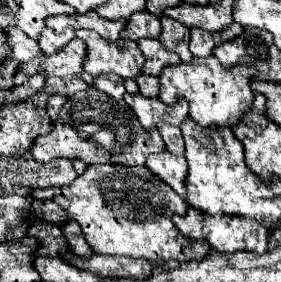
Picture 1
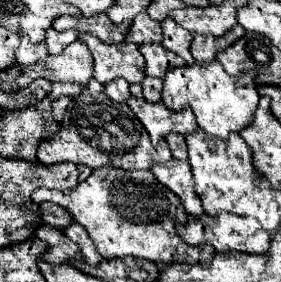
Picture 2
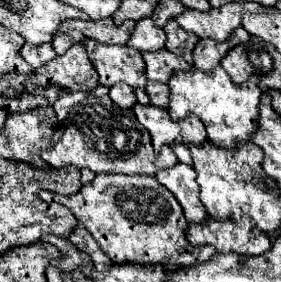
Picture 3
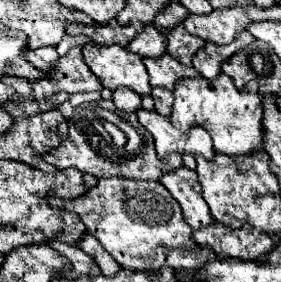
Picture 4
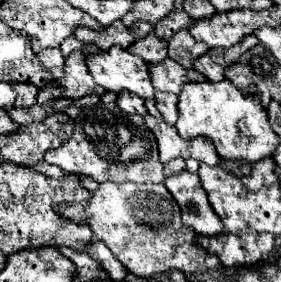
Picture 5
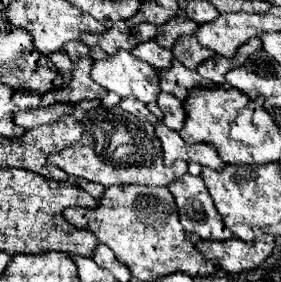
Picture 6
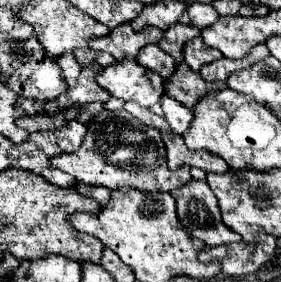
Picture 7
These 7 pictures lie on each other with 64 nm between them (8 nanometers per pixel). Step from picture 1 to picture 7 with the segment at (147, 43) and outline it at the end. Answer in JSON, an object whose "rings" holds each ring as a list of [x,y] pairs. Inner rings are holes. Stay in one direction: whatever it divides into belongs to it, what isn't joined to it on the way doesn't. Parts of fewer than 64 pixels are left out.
{"rings":[[[184,62],[178,66],[176,76],[172,80],[166,80],[166,94],[174,100],[182,102],[188,110],[194,110],[194,106],[206,96],[206,82],[198,72],[188,68]]]}

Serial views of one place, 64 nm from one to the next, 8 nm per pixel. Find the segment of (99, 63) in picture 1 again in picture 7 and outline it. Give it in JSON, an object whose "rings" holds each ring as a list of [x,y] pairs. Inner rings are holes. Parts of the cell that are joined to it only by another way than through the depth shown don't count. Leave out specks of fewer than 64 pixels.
{"rings":[[[136,60],[116,62],[98,72],[96,82],[114,98],[134,100],[142,108],[150,108],[164,94],[164,80],[152,72],[144,72]]]}

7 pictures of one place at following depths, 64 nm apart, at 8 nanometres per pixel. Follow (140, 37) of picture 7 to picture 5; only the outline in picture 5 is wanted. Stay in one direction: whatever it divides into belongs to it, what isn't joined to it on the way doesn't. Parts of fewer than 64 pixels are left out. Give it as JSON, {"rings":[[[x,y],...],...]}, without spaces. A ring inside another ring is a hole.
{"rings":[[[122,22],[110,24],[102,32],[94,32],[94,30],[88,30],[88,28],[78,28],[76,30],[76,38],[80,42],[84,42],[84,44],[96,44],[104,52],[110,50],[112,46],[130,48],[138,40],[134,28],[128,28]]]}

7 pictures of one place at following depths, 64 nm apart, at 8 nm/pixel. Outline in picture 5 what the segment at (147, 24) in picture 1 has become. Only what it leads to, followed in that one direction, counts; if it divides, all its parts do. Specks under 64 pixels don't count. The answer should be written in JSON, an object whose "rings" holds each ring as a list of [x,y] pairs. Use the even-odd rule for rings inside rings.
{"rings":[[[154,34],[152,36],[146,36],[144,40],[132,44],[132,48],[128,52],[140,56],[142,60],[146,60],[148,64],[158,64],[162,62],[166,56],[168,56],[168,48],[166,48],[168,42],[156,38]]]}

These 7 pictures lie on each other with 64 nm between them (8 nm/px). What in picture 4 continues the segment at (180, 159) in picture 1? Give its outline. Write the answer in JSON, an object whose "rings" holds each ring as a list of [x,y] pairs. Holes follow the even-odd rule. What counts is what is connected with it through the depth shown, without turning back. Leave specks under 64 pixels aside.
{"rings":[[[182,166],[174,172],[164,174],[160,178],[160,184],[164,184],[166,190],[180,202],[184,220],[192,226],[192,230],[202,230],[214,224],[214,216],[210,214],[210,208],[202,198],[202,188],[196,172]]]}

